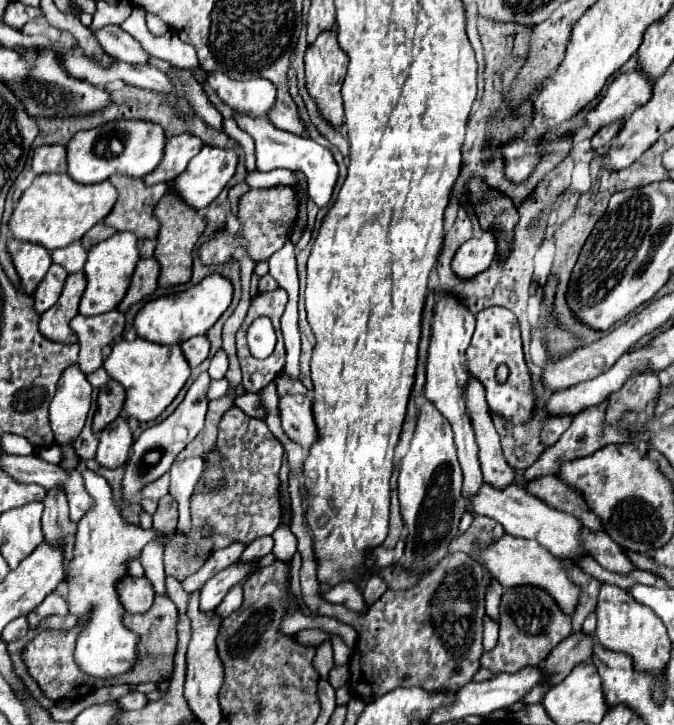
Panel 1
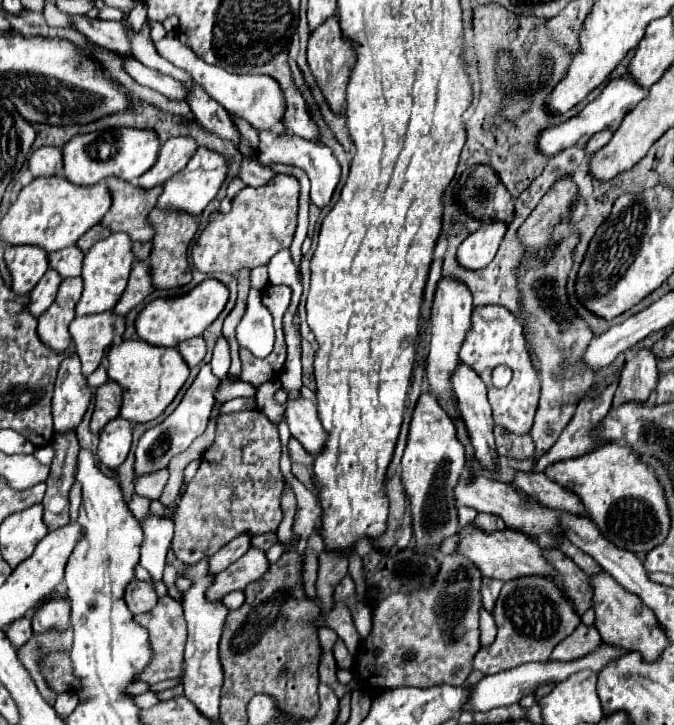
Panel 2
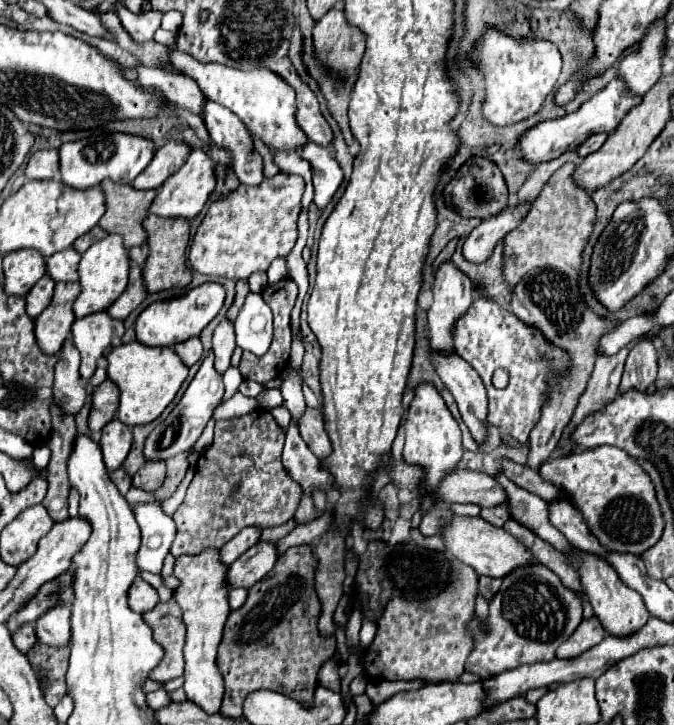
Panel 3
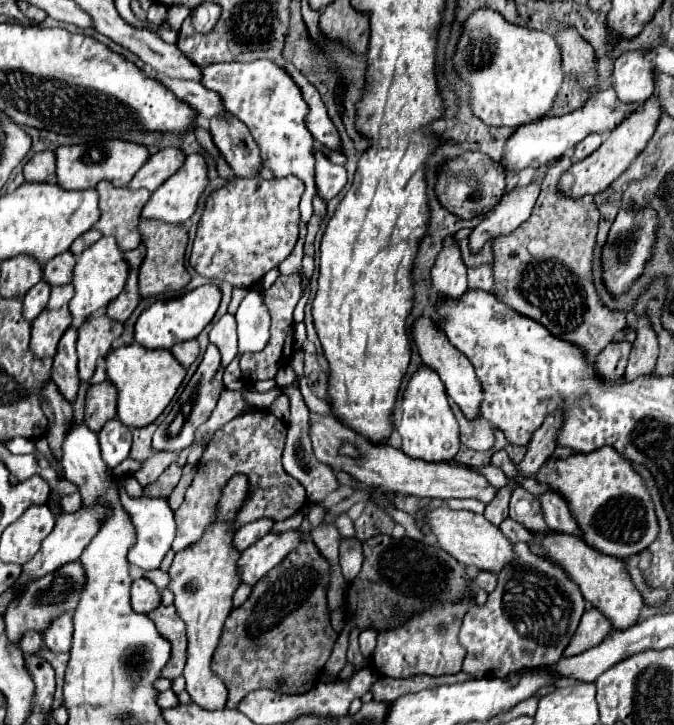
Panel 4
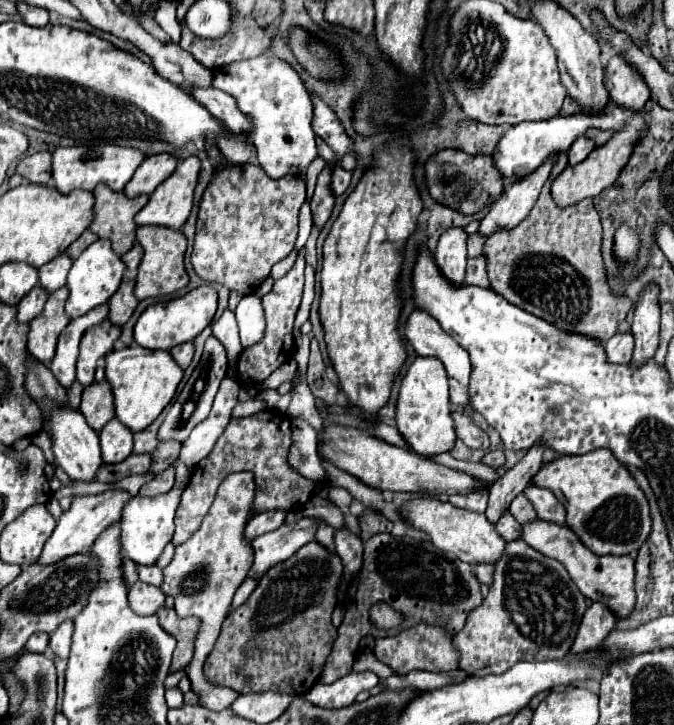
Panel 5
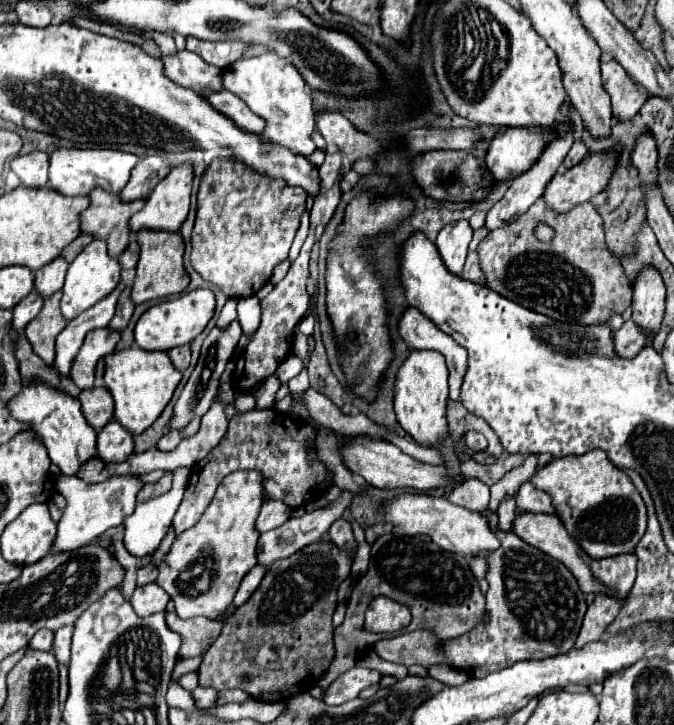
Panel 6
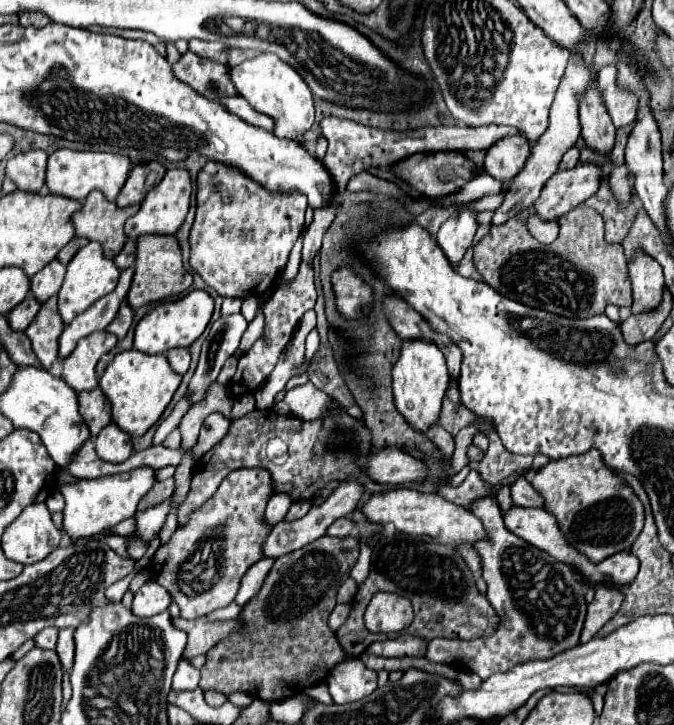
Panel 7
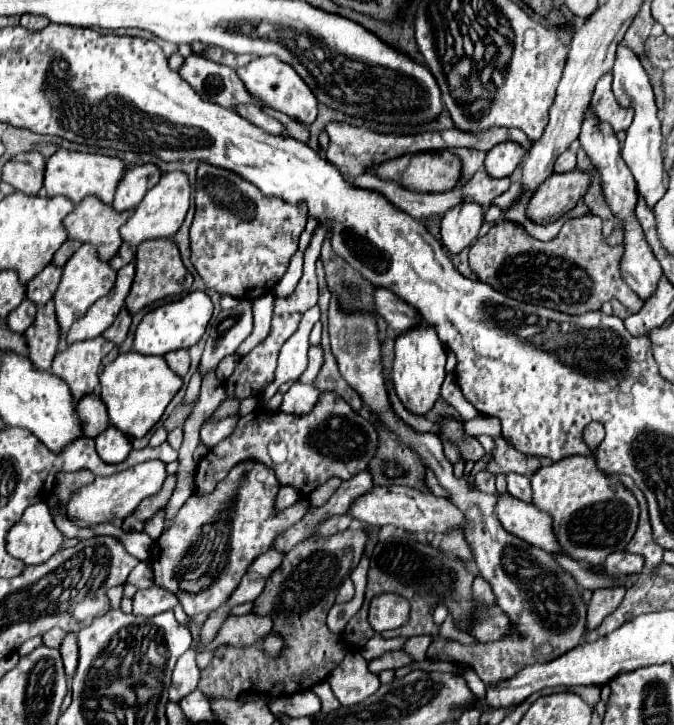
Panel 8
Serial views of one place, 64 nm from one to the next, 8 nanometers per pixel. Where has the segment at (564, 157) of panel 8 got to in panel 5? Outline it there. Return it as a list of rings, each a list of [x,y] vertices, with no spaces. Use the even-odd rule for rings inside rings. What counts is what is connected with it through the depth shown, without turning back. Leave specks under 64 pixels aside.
[[[576,138],[576,142],[568,150],[568,166],[574,166],[574,164],[582,162],[592,150],[594,150],[594,142],[592,140],[588,140],[588,138]]]

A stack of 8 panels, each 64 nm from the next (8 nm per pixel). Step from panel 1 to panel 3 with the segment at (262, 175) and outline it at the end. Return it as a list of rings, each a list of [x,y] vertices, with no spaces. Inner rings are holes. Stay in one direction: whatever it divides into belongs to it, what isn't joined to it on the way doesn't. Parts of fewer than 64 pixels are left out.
[[[216,102],[206,104],[204,122],[212,142],[230,152],[232,170],[236,172],[238,180],[242,184],[260,184],[264,180],[262,156],[256,152],[252,136],[244,122],[240,122],[236,114]]]

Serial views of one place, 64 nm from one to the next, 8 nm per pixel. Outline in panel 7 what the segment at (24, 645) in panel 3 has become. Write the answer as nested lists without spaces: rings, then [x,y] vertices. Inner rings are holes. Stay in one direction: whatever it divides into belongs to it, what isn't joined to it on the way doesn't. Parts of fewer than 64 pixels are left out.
[[[46,628],[34,640],[36,640],[38,648],[54,648],[56,646],[56,638],[58,638],[58,630],[56,628]]]

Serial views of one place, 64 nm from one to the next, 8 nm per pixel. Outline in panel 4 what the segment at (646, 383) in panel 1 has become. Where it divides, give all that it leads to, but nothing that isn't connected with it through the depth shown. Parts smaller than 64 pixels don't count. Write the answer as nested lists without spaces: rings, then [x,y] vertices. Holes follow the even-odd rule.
[[[642,314],[638,316],[638,324],[636,324],[636,340],[632,344],[632,354],[626,366],[626,378],[632,380],[640,374],[650,374],[654,372],[654,364],[658,358],[658,336],[652,328],[650,316]]]

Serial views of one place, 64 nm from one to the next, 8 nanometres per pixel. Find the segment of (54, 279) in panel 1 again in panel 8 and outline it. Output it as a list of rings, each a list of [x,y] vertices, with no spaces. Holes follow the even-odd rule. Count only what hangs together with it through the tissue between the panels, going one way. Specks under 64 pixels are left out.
[[[24,298],[24,302],[22,302],[16,310],[12,310],[12,312],[8,314],[6,322],[8,322],[8,328],[10,328],[12,332],[24,334],[26,328],[34,322],[34,316],[36,316],[36,306],[34,306],[32,302],[26,302],[26,298]]]

